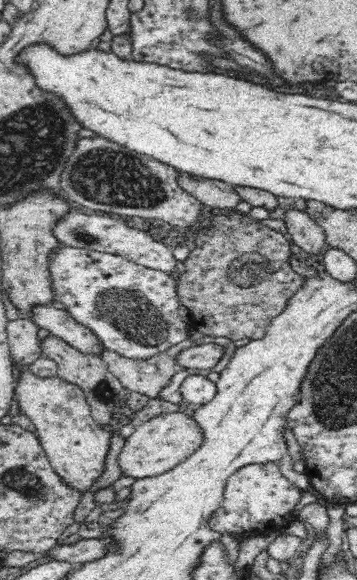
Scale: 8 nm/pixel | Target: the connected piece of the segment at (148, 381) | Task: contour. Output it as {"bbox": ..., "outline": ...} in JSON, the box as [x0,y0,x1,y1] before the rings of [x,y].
{"bbox":[96,337,194,398],"outline":[[[189,337],[163,352],[142,359],[129,358],[103,346],[96,356],[106,364],[108,371],[121,381],[128,392],[137,391],[156,398],[178,371],[175,355],[192,345],[194,341]]]}

